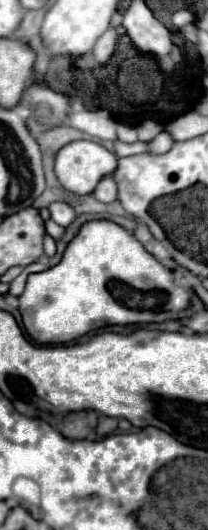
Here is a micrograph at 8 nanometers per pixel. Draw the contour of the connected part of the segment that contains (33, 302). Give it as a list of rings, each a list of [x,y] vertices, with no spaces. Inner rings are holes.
[[[95,219],[83,223],[55,267],[41,273],[31,273],[27,277],[25,291],[19,295],[19,313],[23,327],[35,343],[61,345],[105,325],[161,323],[167,319],[167,313],[185,311],[189,307],[189,291],[175,287],[171,281],[171,271],[163,267],[151,253],[147,253],[131,231],[107,219]]]

